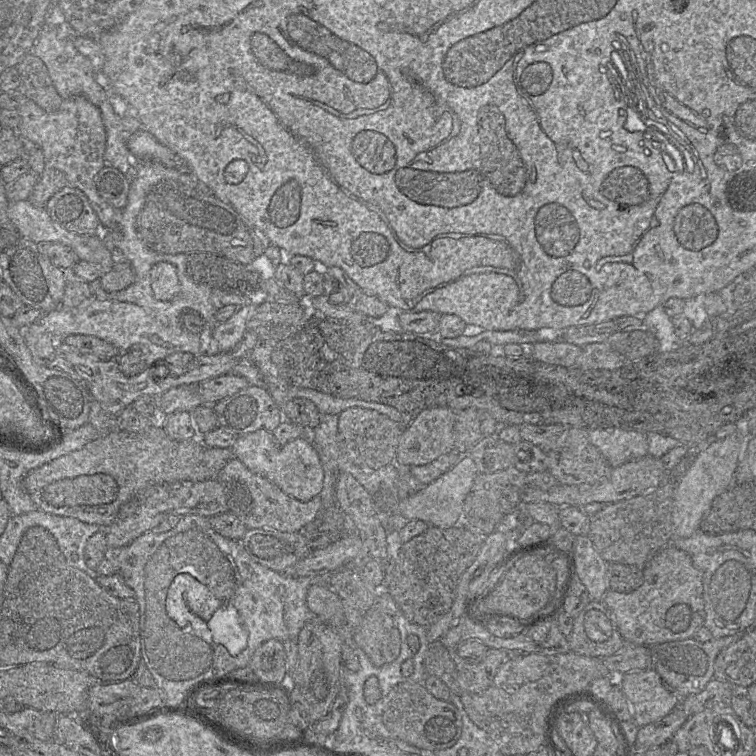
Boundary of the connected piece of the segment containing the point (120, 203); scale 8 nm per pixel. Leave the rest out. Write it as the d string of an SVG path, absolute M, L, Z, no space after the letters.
M104 166L95 177L96 188L112 206L123 209L128 202L130 181L124 173L112 166Z

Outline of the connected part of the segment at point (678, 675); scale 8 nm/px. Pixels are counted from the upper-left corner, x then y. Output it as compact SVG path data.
M743 634L698 642L694 638L647 646L651 654L651 668L681 698L701 693L714 678L714 663L718 655L728 646L741 639Z

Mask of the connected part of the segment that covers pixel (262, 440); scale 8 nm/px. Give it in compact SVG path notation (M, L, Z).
M259 429L237 438L231 451L250 471L260 475L283 492L295 499L306 502L319 495L323 489L324 470L319 454L312 442L305 436L279 445L275 442L272 432Z

